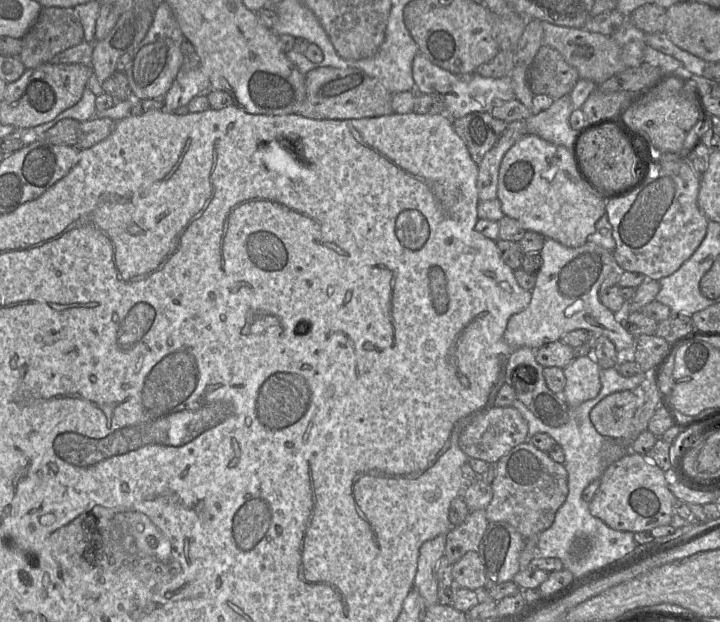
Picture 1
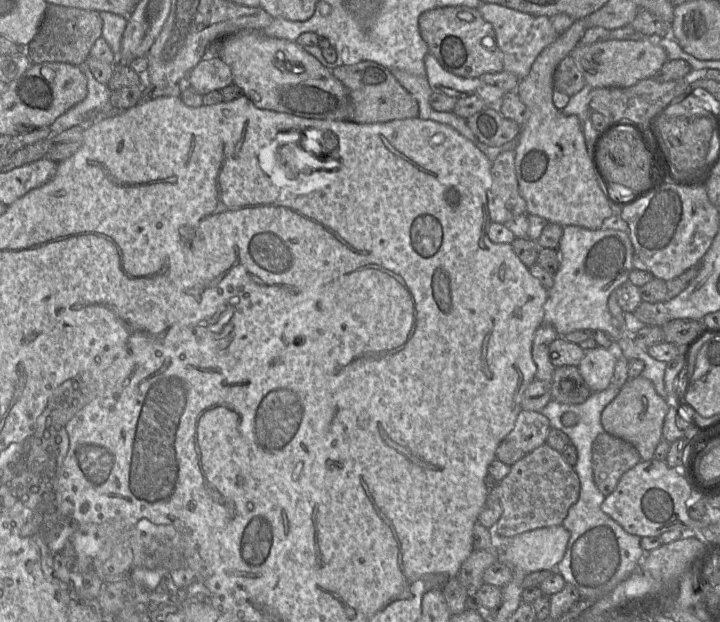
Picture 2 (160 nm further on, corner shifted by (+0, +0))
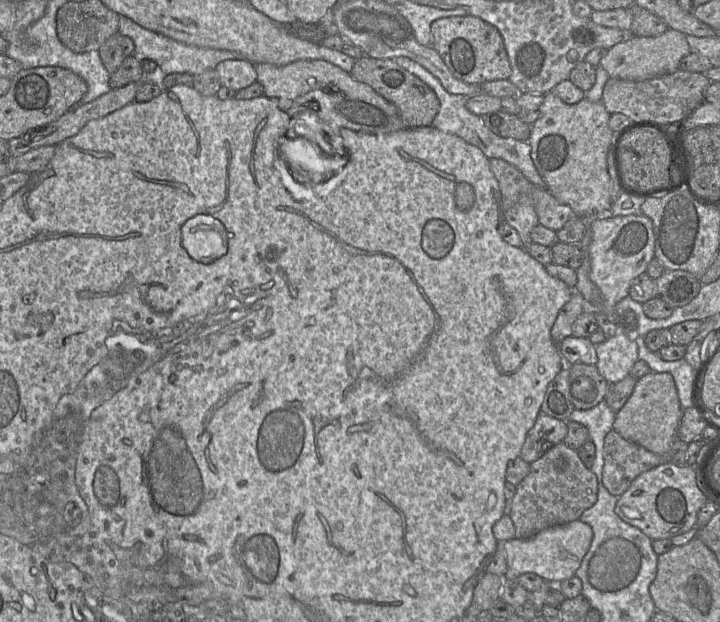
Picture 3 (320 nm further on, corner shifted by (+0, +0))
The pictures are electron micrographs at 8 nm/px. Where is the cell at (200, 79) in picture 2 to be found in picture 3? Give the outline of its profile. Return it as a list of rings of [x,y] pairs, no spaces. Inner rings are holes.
[[[228,59],[215,67],[221,86],[239,91],[257,79],[255,64],[248,60]]]

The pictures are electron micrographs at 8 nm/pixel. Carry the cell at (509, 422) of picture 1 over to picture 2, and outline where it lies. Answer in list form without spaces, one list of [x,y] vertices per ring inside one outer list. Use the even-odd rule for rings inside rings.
[[[522,409],[513,430],[497,447],[496,459],[509,466],[513,465],[534,449],[546,444],[550,429],[550,422],[543,414]]]

